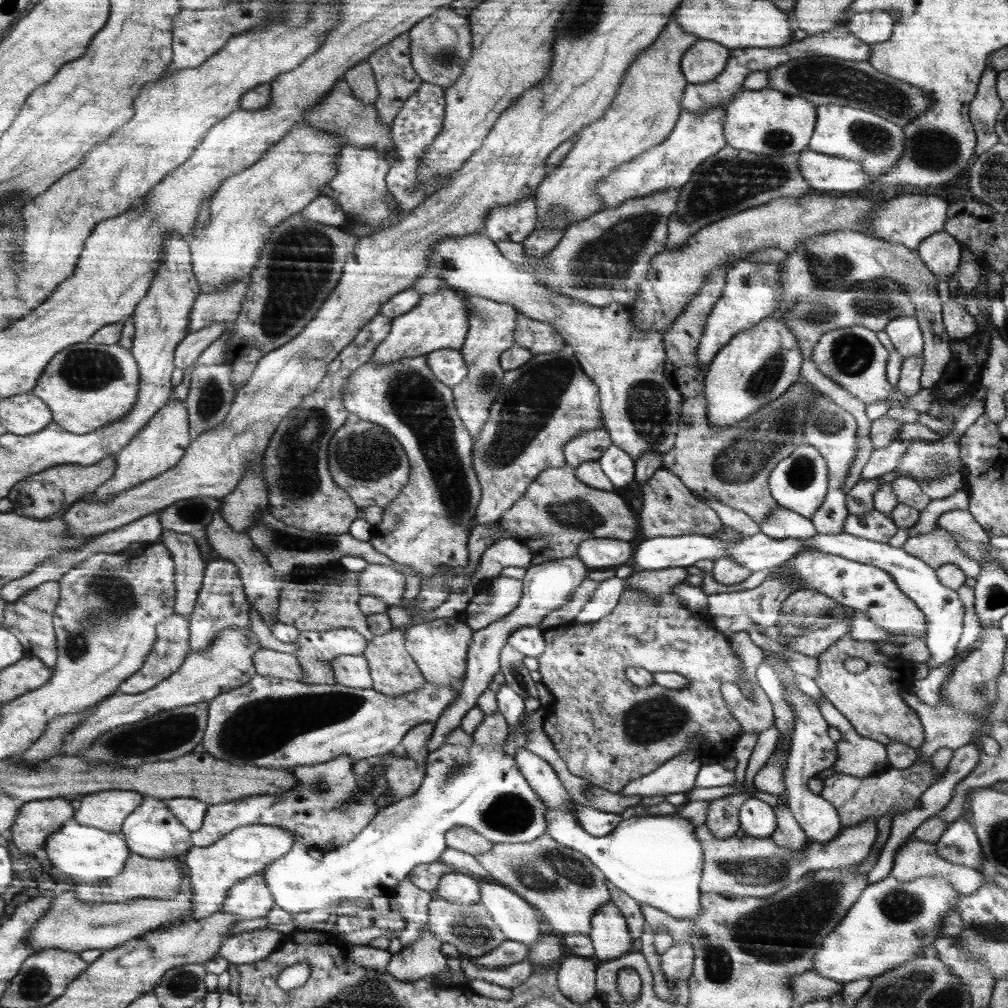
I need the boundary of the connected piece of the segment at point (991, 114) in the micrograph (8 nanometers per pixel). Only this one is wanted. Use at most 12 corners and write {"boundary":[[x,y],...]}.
{"boundary":[[987,67],[971,121],[980,132],[977,157],[1000,143],[994,126],[1003,102]]}

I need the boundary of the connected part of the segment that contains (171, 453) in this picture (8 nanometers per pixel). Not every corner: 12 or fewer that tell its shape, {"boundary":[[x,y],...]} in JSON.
{"boundary":[[169,399],[114,456],[90,495],[108,500],[163,475],[191,442],[185,400]]}

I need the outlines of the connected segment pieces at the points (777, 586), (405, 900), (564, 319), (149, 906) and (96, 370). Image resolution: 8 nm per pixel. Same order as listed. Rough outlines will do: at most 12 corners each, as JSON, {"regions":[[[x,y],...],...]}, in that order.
{"regions":[[[788,567],[758,588],[708,595],[716,617],[746,615],[759,628],[777,624],[784,600],[802,589]],[[409,877],[391,891],[390,908],[404,918],[402,948],[421,937],[429,920],[429,892]],[[484,232],[426,274],[551,324],[599,387],[613,444],[666,454],[684,398],[627,304],[545,288]],[[186,867],[179,894],[126,903],[52,900],[27,943],[108,950],[193,912]],[[89,340],[55,355],[33,393],[88,434],[132,410],[138,362]]]}

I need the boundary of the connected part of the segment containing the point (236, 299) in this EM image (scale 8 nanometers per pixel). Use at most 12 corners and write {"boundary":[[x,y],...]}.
{"boundary":[[249,279],[200,294],[188,331],[236,320]]}

